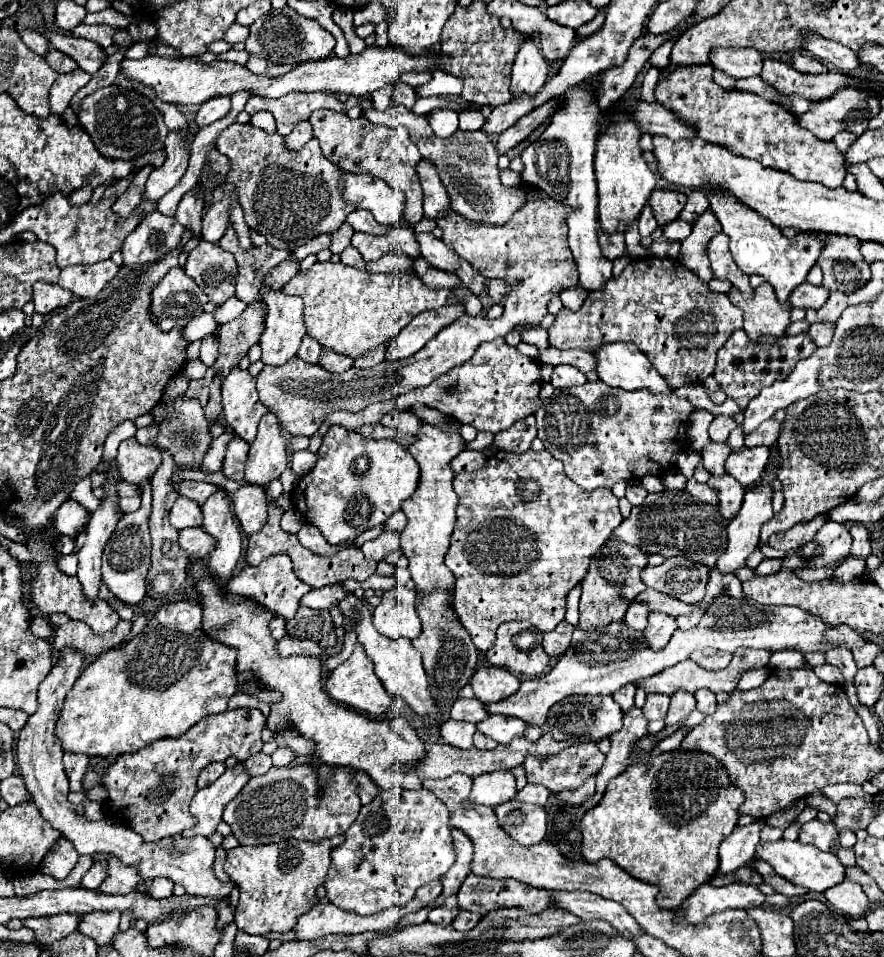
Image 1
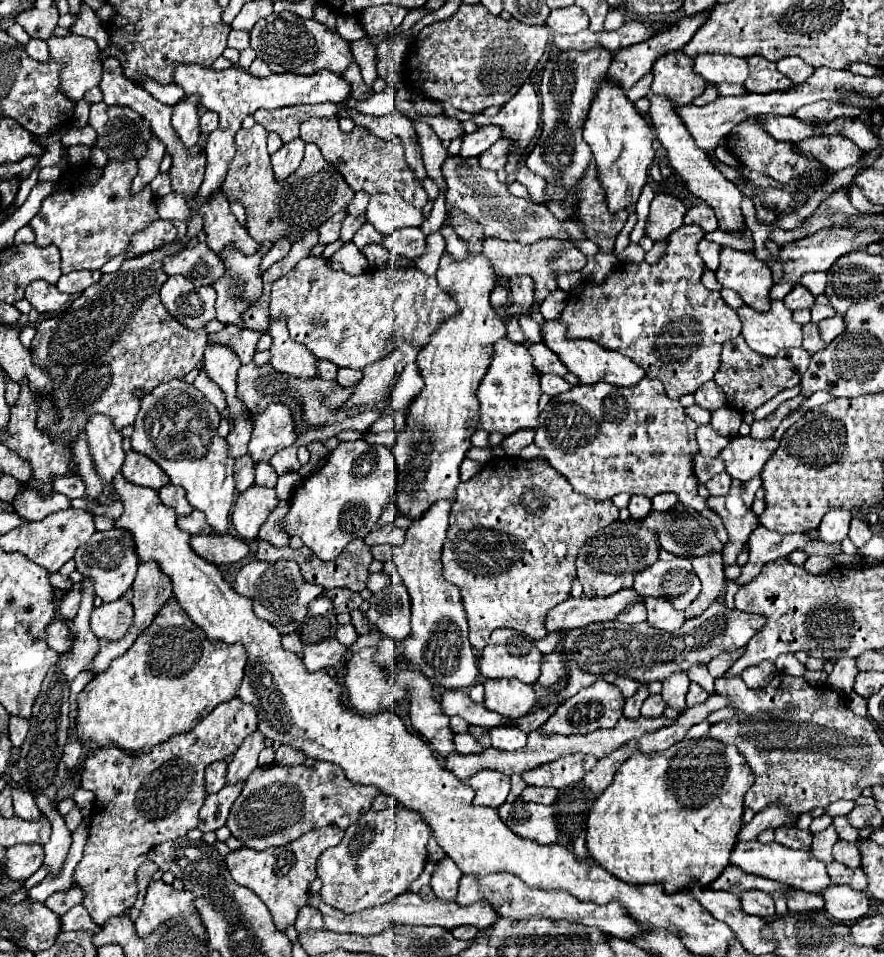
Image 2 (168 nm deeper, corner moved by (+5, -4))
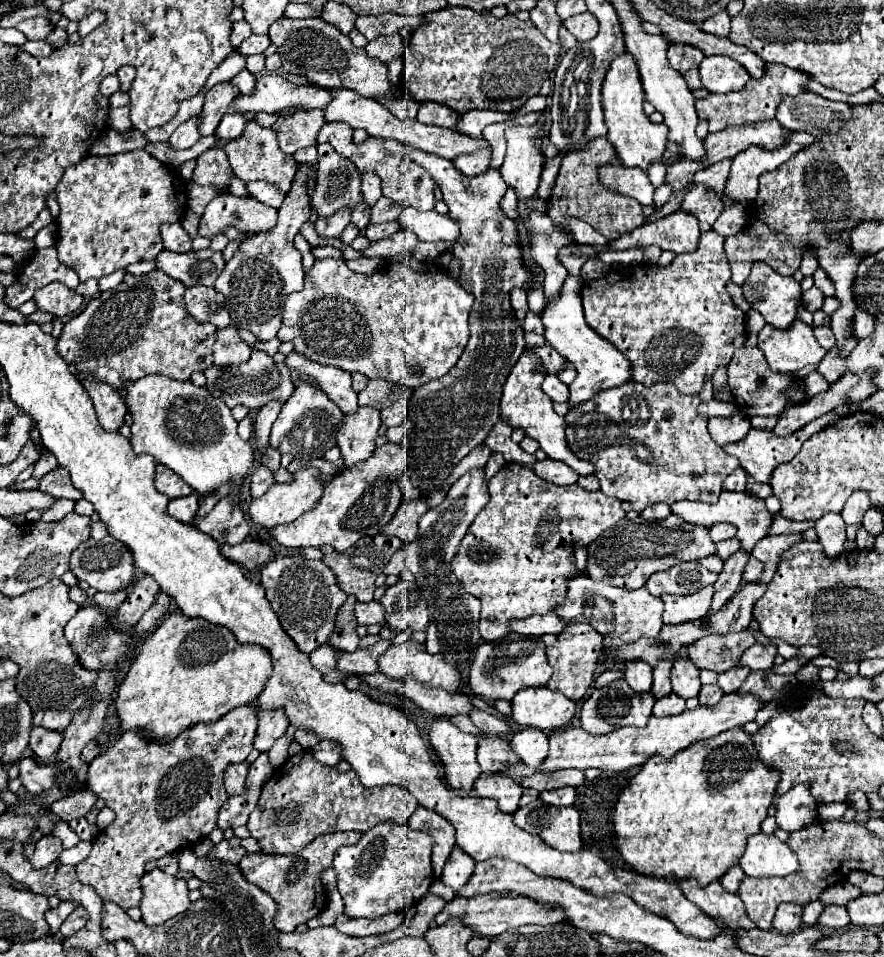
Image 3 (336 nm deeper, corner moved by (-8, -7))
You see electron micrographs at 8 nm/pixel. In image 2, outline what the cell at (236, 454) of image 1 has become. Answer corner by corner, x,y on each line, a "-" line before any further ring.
242,456
236,460
234,466
234,478
236,478
236,490
248,490
254,484
254,462
250,460
250,456

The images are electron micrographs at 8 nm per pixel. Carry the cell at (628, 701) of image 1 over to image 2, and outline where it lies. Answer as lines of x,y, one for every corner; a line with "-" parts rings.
626,676
618,678
614,684
622,690
622,694
624,694
626,698
630,698
630,696
638,690
638,682
636,682
636,680
630,680
630,678
626,678

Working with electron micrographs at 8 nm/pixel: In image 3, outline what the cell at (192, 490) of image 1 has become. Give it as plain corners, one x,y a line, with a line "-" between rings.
191,493
187,497
171,499
169,507
167,507
167,513
181,523
193,523
193,519
197,515
197,509
199,509
199,499
197,499
195,493

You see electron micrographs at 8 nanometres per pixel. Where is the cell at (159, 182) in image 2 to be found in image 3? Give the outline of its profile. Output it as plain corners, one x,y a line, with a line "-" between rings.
213,147
197,157
197,167
193,171
191,181
197,185
215,185
217,191
229,193
231,177
233,171
223,147

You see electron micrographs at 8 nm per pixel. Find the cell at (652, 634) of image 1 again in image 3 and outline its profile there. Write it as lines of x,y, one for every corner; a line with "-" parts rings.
705,587
703,591
697,591
687,597
663,595
661,597
665,603
663,623
677,625
677,623
685,623
685,621
693,621
693,619
703,617
711,605
711,595
713,595
713,587

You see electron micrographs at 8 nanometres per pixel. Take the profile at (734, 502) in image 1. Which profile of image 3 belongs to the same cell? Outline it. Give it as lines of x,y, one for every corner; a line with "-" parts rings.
737,467
731,475
725,477
723,489
725,491
745,491
745,483
747,483
747,473
743,471
743,467

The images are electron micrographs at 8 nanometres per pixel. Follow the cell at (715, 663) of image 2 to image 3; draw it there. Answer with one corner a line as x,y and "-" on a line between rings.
751,645
739,659
739,665
737,667
749,667
751,671
757,671
757,669
769,669
773,665
773,659
777,655
777,649
775,645

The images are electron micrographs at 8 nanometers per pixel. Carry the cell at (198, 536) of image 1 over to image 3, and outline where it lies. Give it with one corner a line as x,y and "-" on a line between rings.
243,541
239,545
221,545
221,555
233,563
239,563
247,569
255,569
265,565
271,559
271,547
261,541

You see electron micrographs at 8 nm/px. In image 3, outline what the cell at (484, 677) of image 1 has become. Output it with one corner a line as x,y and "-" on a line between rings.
525,687
511,699
511,719
523,727
555,731
569,723
577,705
547,687

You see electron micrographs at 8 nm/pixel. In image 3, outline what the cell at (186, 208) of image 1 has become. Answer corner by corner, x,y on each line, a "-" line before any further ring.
121,67
119,71
117,71
117,77
119,77
119,83
121,83
121,91
123,93
127,93
127,89
131,87
131,83
133,83
133,79
135,79
135,67

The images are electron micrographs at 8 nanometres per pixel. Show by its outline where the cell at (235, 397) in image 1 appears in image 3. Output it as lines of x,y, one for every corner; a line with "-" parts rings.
235,327
217,331
217,341
213,345
213,365
217,367
237,367
251,357
251,347
237,335

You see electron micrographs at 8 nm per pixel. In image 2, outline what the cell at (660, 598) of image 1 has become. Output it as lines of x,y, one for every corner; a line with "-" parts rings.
632,588
622,590
614,596
602,596
594,600
568,598
546,614
546,630
574,630
580,626
588,626
592,622
614,620
626,608
626,604
630,604
636,598
638,594
632,592

